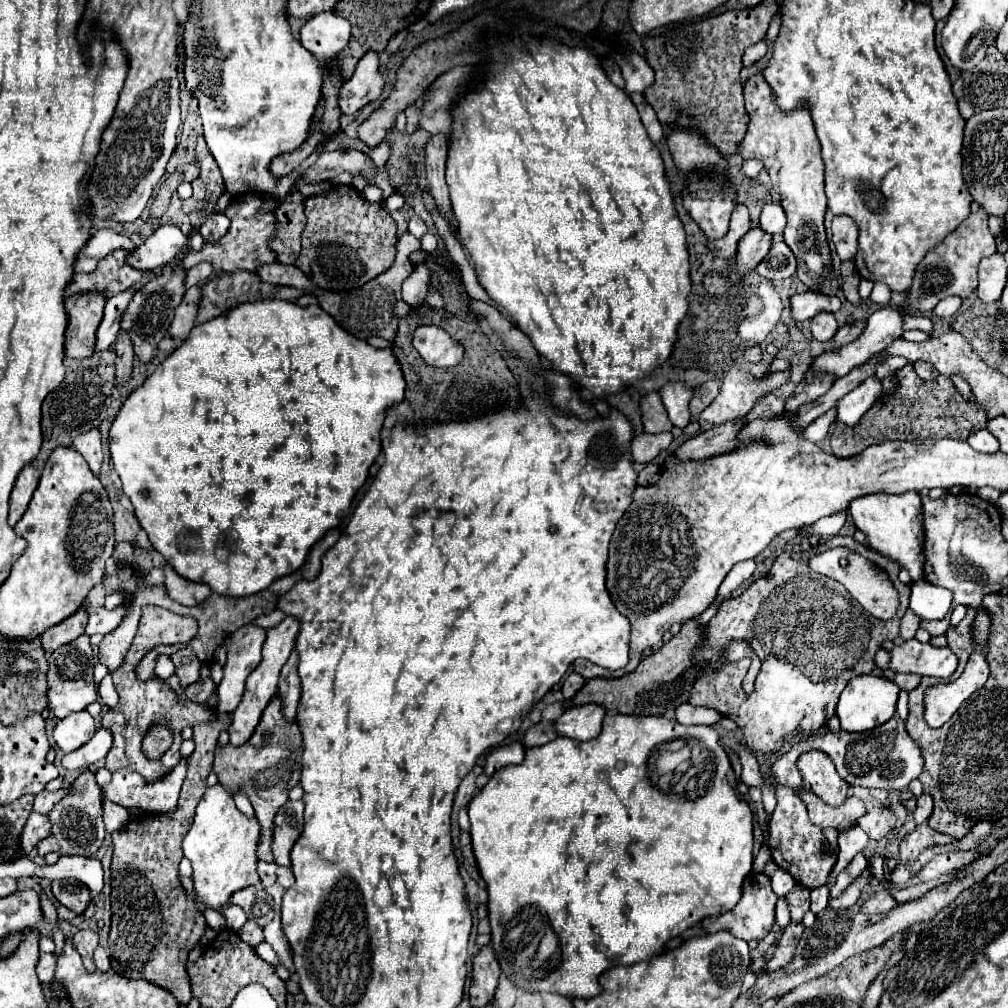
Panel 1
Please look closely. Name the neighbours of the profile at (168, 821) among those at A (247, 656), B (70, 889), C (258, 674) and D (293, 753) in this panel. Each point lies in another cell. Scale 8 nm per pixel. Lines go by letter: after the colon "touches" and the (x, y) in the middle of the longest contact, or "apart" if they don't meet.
A: touches (224, 713)
B: apart
C: touches (230, 723)
D: touches (213, 758)

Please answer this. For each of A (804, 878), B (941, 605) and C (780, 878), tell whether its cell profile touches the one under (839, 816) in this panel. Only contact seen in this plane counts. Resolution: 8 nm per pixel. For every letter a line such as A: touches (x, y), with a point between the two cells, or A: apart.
A: touches (810, 818)
B: apart
C: apart

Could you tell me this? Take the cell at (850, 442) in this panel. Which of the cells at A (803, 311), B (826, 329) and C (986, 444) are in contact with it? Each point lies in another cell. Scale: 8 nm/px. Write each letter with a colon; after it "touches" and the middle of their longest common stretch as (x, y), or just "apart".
A: apart
B: apart
C: touches (975, 431)

